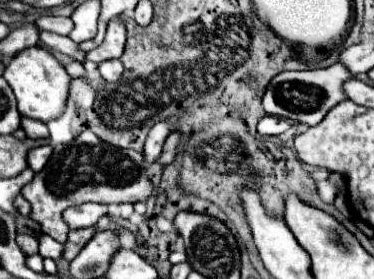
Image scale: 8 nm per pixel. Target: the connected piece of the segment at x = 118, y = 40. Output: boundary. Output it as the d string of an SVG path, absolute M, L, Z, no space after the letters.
M112 19L108 23L108 31L106 31L106 39L102 41L100 47L92 49L86 53L86 61L94 61L94 63L102 63L106 59L118 59L124 51L124 41L126 41L126 29L118 19Z

